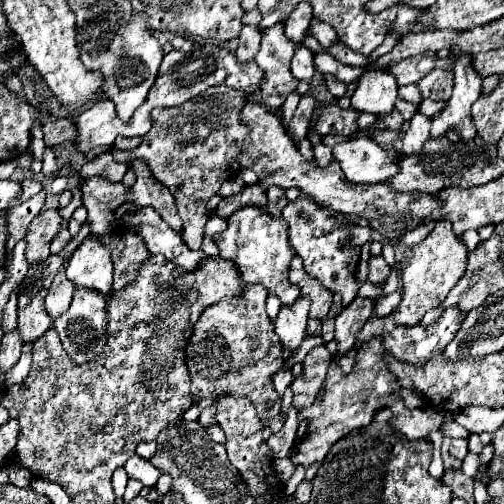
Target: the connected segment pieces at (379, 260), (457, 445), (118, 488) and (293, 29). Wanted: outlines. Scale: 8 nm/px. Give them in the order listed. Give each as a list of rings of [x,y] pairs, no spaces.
[[[382,255],[370,257],[368,267],[370,267],[370,281],[372,281],[372,283],[376,283],[376,285],[384,283],[384,281],[386,281],[386,277],[390,275],[390,265],[384,261],[384,257],[382,257]]]
[[[452,439],[452,445],[450,445],[450,455],[456,457],[456,459],[464,459],[468,453],[468,441],[466,439]]]
[[[118,468],[112,476],[112,486],[116,497],[121,498],[125,492],[128,476],[123,468]]]
[[[298,3],[298,7],[294,7],[290,13],[290,19],[286,19],[286,37],[294,43],[300,43],[312,17],[314,15],[310,11],[310,3]]]

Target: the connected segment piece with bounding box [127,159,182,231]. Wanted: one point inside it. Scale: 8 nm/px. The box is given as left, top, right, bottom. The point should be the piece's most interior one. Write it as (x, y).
(146, 191)

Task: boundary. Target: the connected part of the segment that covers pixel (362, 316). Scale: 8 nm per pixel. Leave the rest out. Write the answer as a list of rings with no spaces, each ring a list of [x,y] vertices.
[[[356,297],[354,303],[350,303],[350,307],[344,307],[342,313],[336,317],[336,337],[334,337],[338,341],[336,357],[346,355],[354,347],[358,333],[362,331],[364,323],[372,317],[372,307],[374,301]]]

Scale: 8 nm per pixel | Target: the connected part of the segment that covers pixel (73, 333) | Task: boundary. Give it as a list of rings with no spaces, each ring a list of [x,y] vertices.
[[[74,291],[74,299],[66,315],[60,315],[54,321],[54,329],[58,331],[62,345],[66,347],[70,359],[78,365],[90,363],[94,359],[100,359],[106,347],[106,295],[98,295],[96,291]]]

